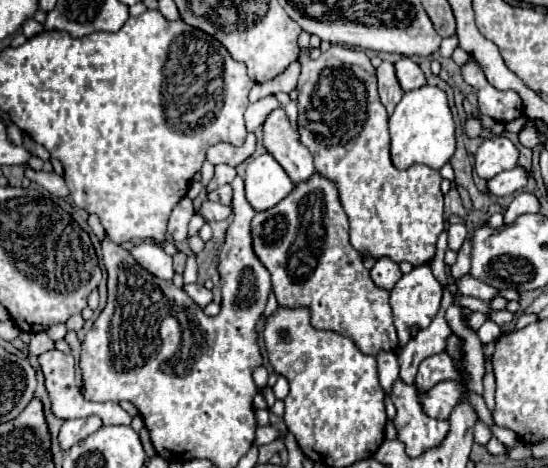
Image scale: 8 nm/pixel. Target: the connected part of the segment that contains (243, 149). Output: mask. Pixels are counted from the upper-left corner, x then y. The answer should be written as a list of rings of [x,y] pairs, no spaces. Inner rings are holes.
[[[248,135],[244,145],[232,145],[232,143],[216,143],[216,145],[212,145],[208,149],[208,153],[206,153],[206,159],[212,165],[226,163],[226,165],[238,167],[242,161],[246,161],[254,153],[254,147],[256,147],[256,137]]]

